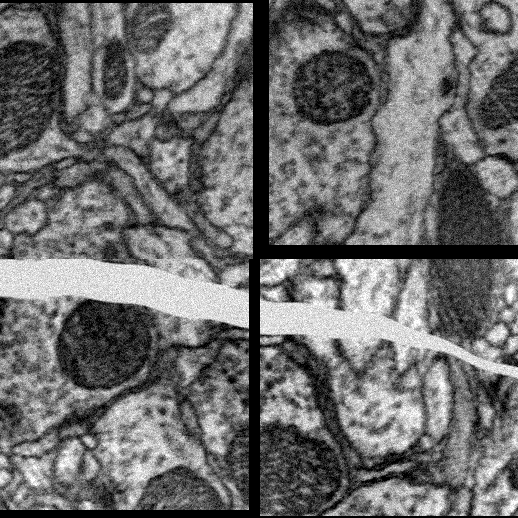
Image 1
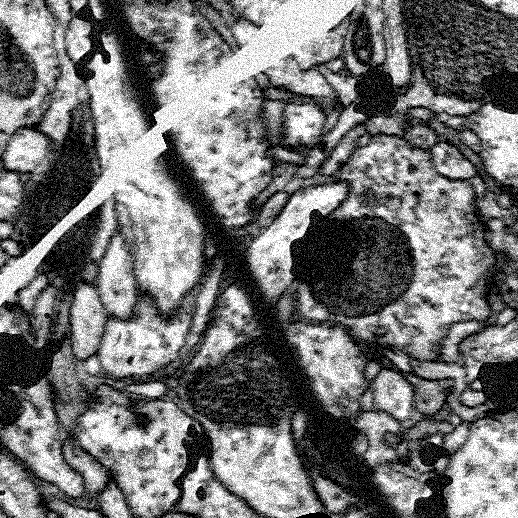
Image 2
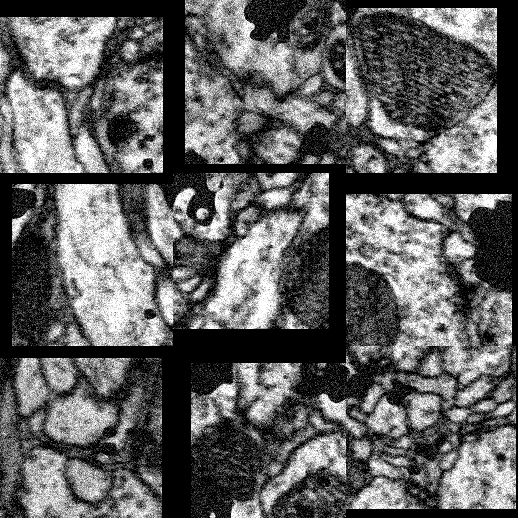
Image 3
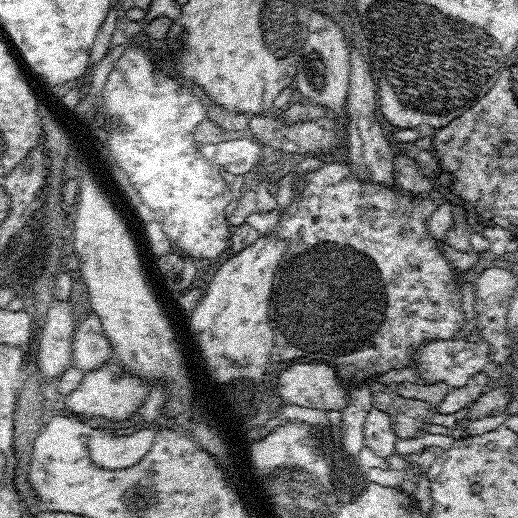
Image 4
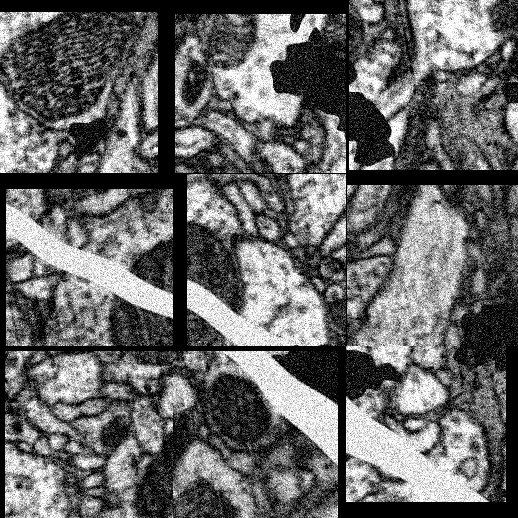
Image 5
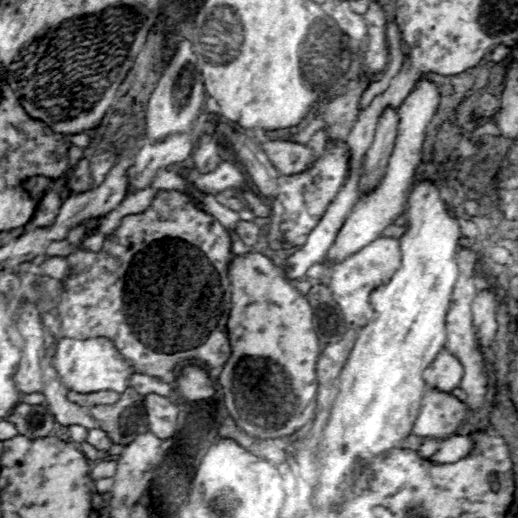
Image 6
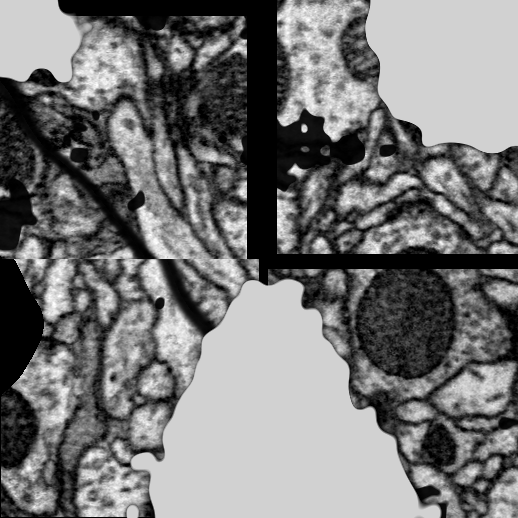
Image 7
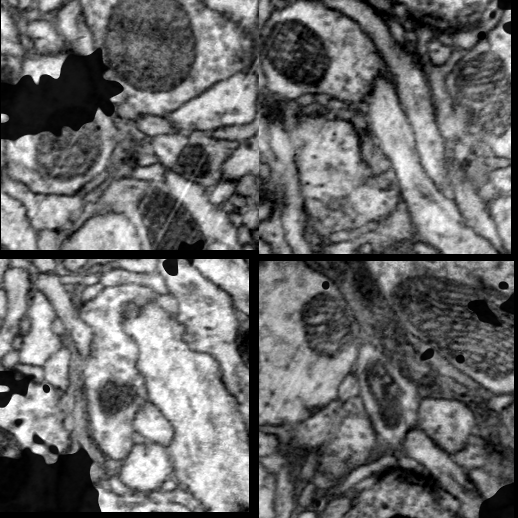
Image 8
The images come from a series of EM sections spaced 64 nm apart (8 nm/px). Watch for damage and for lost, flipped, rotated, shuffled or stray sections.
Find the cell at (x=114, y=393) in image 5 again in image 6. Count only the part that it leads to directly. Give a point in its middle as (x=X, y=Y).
(x=145, y=385)

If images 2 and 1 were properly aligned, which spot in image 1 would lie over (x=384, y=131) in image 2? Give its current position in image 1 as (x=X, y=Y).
(x=93, y=181)

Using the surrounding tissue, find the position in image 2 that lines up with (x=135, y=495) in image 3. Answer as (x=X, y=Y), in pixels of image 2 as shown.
(x=182, y=426)

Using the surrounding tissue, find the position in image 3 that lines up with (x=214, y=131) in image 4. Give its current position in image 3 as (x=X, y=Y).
(x=244, y=123)

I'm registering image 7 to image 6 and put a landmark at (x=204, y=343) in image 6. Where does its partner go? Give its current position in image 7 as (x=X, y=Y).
(x=372, y=369)

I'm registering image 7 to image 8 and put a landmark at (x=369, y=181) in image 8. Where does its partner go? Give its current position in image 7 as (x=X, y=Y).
(x=104, y=181)

